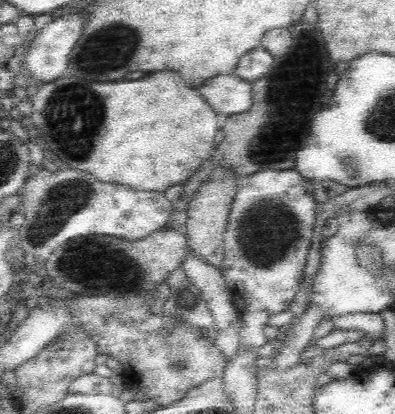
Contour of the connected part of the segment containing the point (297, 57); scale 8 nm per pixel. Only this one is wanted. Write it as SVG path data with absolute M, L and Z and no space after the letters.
M303 18L290 26L292 32L291 50L293 54L285 54L281 58L274 59L273 68L267 74L261 76L261 80L251 83L251 95L253 104L247 112L238 115L229 115L223 128L223 140L217 146L217 150L211 154L211 160L197 170L189 182L182 185L183 191L180 199L173 205L169 225L174 228L184 229L187 220L187 204L194 198L197 190L217 168L219 164L230 166L239 180L259 172L263 168L293 168L295 166L295 154L305 144L309 136L309 128L313 122L313 116L321 110L321 98L325 94L325 78L329 74L329 62L327 52L315 54L313 50L325 50L325 42L319 34L319 30Z

